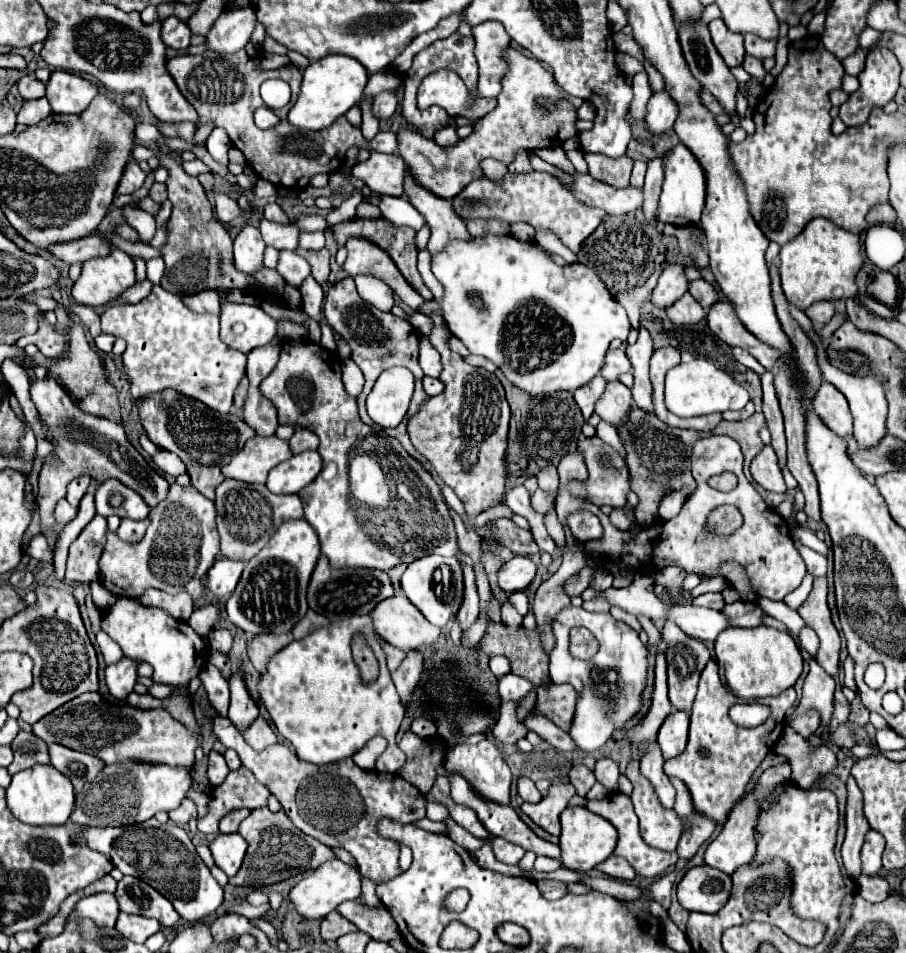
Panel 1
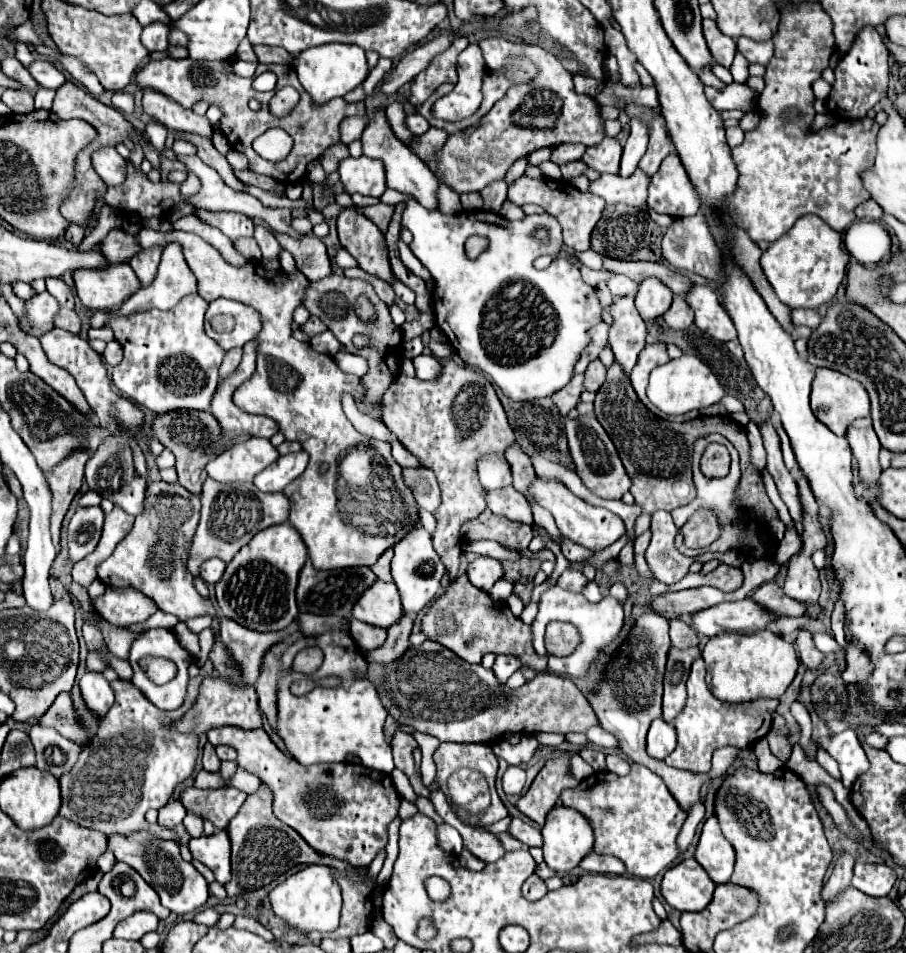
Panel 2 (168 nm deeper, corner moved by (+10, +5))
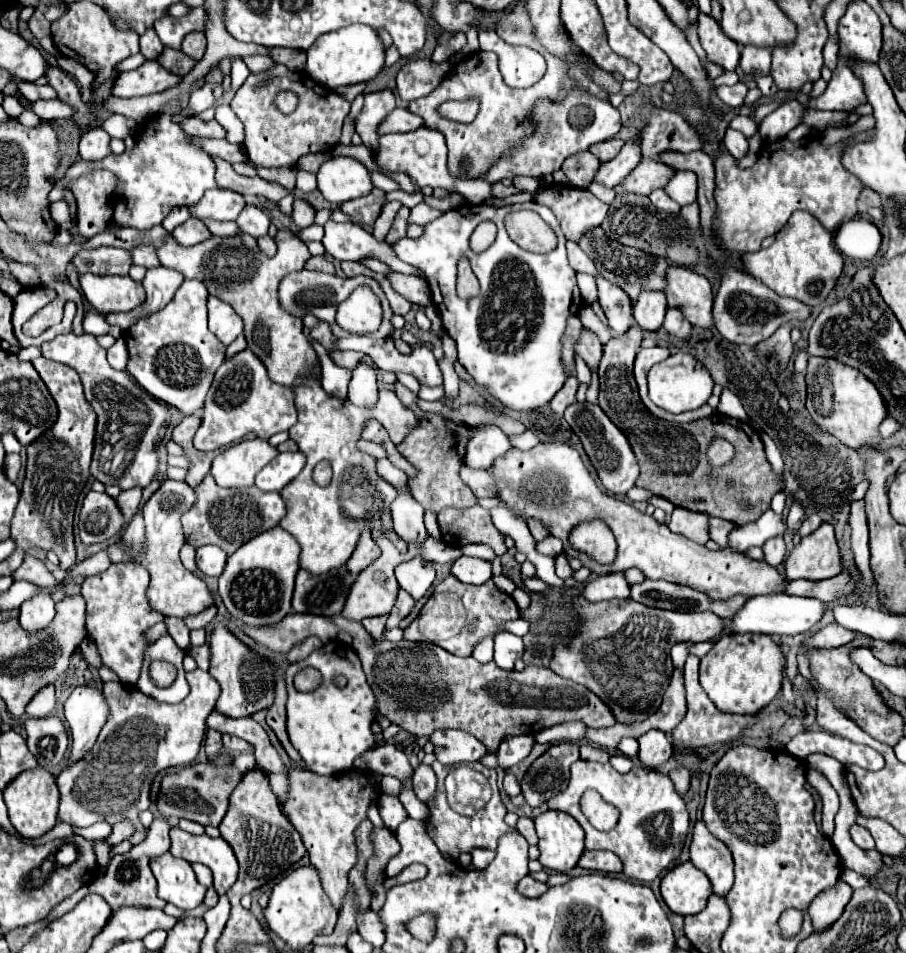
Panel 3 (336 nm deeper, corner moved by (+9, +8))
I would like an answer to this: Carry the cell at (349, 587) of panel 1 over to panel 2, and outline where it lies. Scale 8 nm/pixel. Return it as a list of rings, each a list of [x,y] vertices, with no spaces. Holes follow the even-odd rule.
[[[310,561],[300,571],[300,581],[296,589],[296,601],[300,613],[314,613],[314,615],[340,615],[350,617],[354,601],[376,581],[376,575],[370,567],[348,567],[348,569],[334,569],[334,571],[318,571],[312,567]]]

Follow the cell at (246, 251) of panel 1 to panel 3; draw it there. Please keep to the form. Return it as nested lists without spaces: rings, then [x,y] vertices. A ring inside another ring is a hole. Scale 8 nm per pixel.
[[[213,188],[213,190],[207,190],[207,194],[197,204],[191,204],[189,212],[199,220],[211,218],[211,220],[227,222],[227,220],[237,220],[243,206],[245,206],[245,198],[241,194]]]

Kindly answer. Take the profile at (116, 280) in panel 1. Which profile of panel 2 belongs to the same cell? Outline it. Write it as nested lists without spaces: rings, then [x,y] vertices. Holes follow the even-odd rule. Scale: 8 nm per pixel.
[[[128,263],[106,269],[78,269],[74,283],[80,301],[92,311],[118,307],[140,289],[140,281]]]

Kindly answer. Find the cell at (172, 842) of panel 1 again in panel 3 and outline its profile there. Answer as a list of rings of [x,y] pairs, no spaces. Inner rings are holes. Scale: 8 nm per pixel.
[[[165,852],[159,858],[151,858],[151,872],[159,884],[159,898],[165,902],[183,910],[193,910],[203,902],[207,888],[199,884],[189,862]]]

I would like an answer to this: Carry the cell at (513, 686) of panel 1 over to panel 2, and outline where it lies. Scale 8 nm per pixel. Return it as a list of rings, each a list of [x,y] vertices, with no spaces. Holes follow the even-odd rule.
[[[498,655],[496,657],[496,663],[494,663],[494,673],[496,673],[496,677],[498,679],[502,679],[504,683],[508,681],[508,677],[514,673],[514,671],[518,671],[520,669],[520,659],[518,657],[514,657],[514,655]]]

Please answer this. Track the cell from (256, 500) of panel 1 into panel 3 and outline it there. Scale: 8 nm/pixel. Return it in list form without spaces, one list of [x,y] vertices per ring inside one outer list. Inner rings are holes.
[[[205,476],[203,482],[195,488],[197,504],[181,516],[181,524],[185,530],[185,542],[193,548],[215,544],[231,556],[245,542],[255,538],[257,534],[277,526],[285,516],[285,502],[279,492],[263,492],[257,486],[249,488],[221,488],[215,484],[211,476]]]

